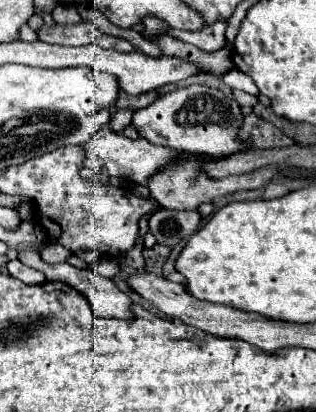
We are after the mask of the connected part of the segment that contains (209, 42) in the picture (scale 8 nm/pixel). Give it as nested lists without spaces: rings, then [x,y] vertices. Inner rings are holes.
[[[217,21],[201,31],[186,31],[180,29],[169,29],[168,33],[181,41],[187,41],[203,51],[215,51],[225,45],[225,23]]]

